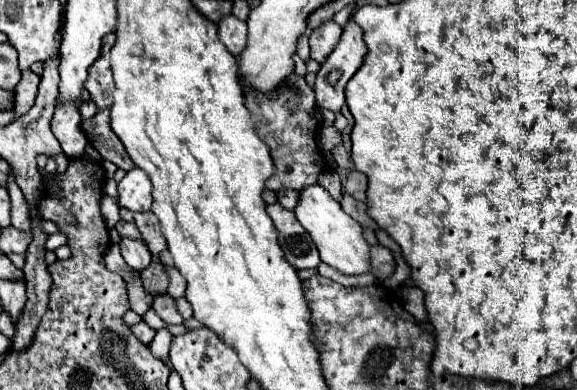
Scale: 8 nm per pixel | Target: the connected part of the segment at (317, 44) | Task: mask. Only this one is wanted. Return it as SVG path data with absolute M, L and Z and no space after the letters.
M326 21L326 23L320 25L318 29L314 29L312 35L310 35L312 59L316 59L318 63L324 63L324 59L326 59L326 57L332 53L332 49L336 47L340 35L342 35L342 27L336 25L334 21Z

